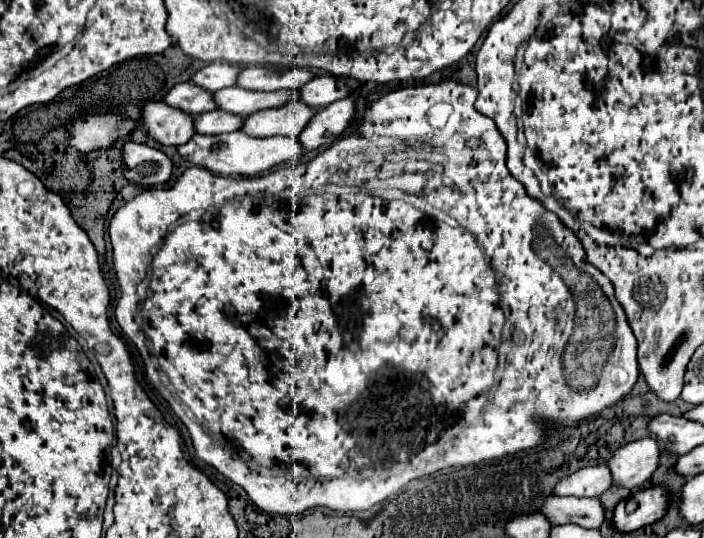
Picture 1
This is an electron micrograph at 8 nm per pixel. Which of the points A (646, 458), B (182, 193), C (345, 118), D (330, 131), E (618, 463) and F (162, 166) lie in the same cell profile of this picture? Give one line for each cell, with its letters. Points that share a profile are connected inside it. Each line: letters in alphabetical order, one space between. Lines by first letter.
A E
B
C D
F

